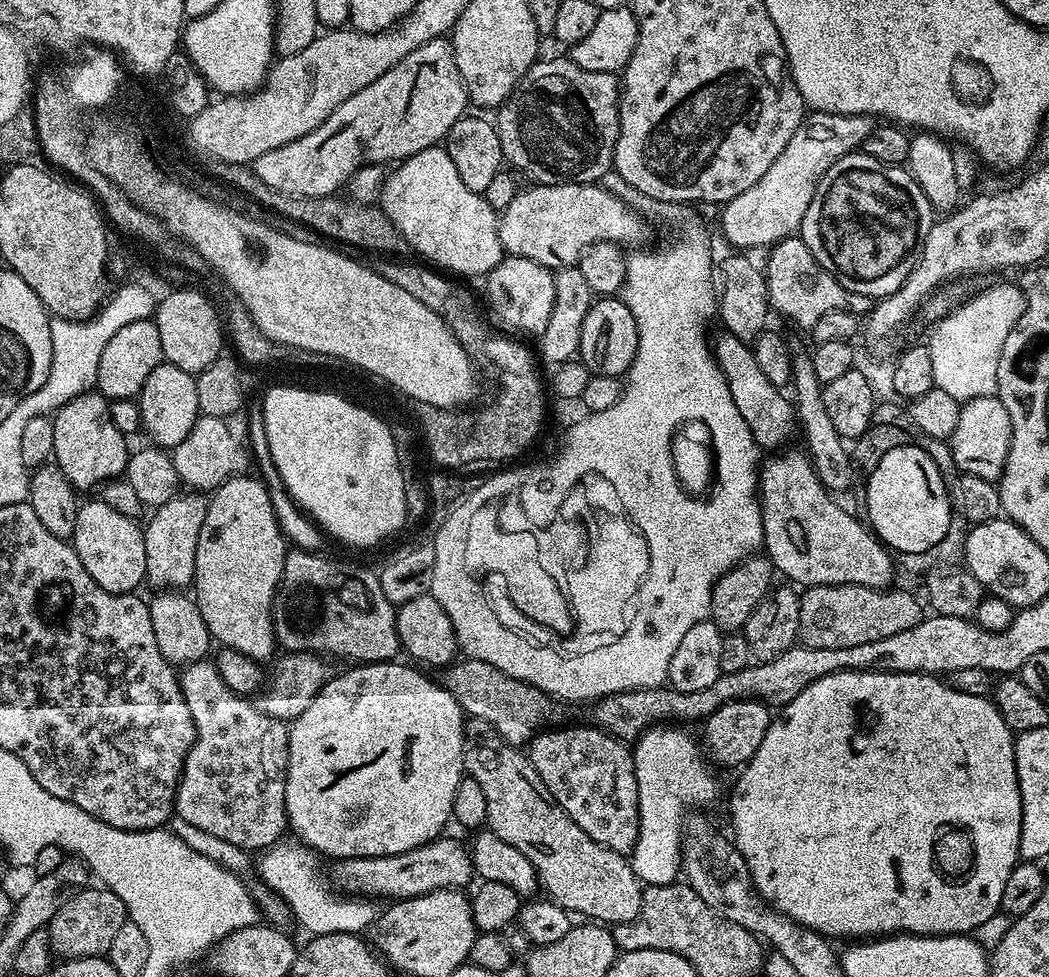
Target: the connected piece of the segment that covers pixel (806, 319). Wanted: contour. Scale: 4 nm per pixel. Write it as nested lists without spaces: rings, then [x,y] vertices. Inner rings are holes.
[[[799,235],[787,236],[767,253],[766,275],[768,278],[768,302],[773,313],[781,312],[788,320],[793,320],[798,327],[811,330],[818,318],[827,312],[855,312],[867,314],[871,312],[873,297],[854,294],[838,282],[822,265],[814,254],[810,254],[810,246],[801,240]]]

